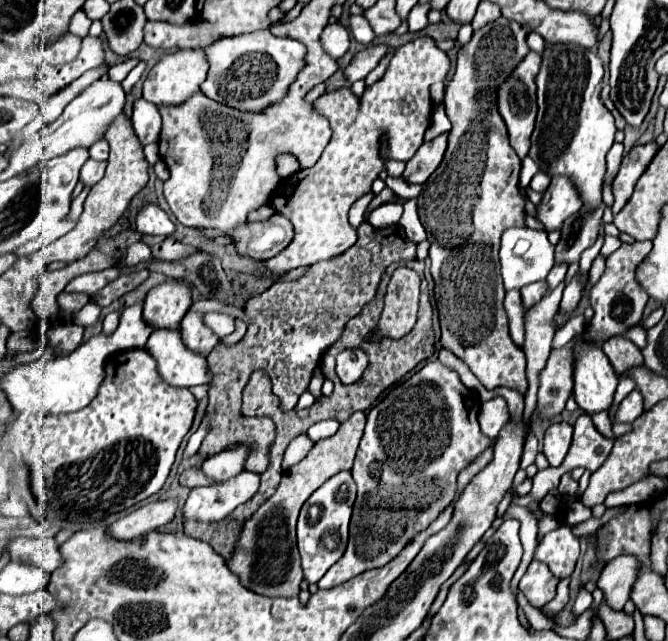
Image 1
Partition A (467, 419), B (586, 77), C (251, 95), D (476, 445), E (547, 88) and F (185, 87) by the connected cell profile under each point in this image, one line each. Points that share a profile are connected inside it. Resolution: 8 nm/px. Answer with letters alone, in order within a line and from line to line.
A D
B E
C
F

